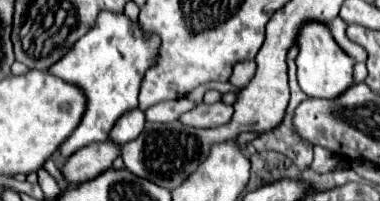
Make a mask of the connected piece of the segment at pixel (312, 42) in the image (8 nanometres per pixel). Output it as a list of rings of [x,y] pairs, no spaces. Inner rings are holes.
[[[318,22],[304,24],[302,32],[298,36],[298,48],[300,48],[300,54],[296,58],[298,84],[300,84],[302,92],[306,92],[306,96],[336,100],[338,96],[342,96],[342,92],[346,92],[346,88],[350,88],[354,84],[354,76],[352,76],[354,60],[350,56],[346,56],[346,52],[342,52],[342,48],[338,48],[334,38],[330,36],[328,26],[318,24]]]

